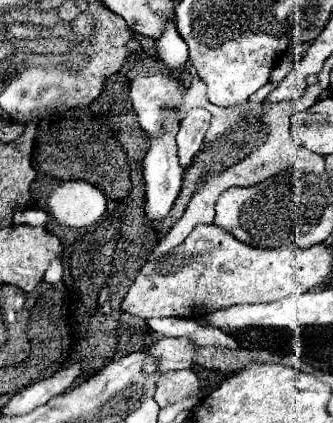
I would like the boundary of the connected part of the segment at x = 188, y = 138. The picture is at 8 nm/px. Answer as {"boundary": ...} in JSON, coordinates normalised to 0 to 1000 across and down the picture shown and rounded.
{"boundary":[[[580,255],[544,284],[532,345],[538,345],[538,378],[550,397],[562,397],[580,369],[604,355],[616,317],[628,307],[628,284],[634,284],[634,270],[616,255]]]}

